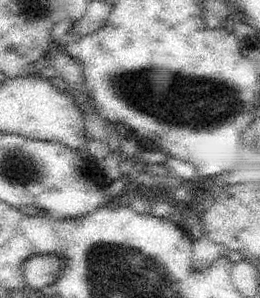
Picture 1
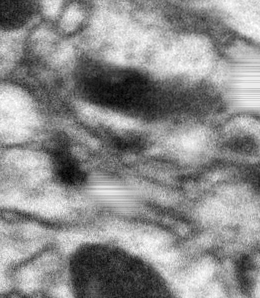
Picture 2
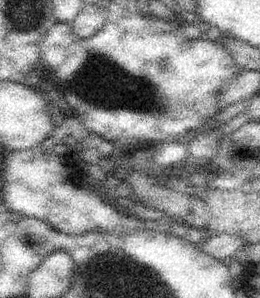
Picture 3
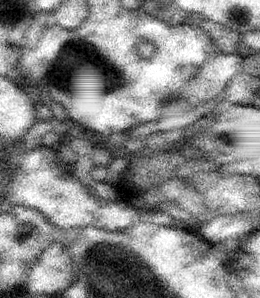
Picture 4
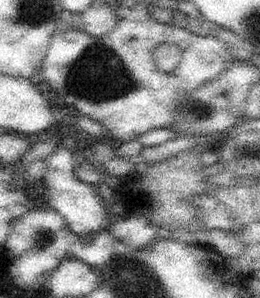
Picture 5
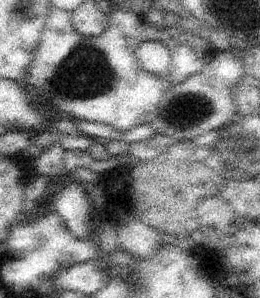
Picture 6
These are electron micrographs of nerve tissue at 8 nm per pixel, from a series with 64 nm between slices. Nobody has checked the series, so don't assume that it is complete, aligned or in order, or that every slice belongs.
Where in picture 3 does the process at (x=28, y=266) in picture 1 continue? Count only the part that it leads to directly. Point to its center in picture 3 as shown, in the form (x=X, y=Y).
(x=50, y=280)

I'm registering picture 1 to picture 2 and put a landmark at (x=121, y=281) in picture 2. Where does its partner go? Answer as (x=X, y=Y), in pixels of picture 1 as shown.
(x=136, y=279)

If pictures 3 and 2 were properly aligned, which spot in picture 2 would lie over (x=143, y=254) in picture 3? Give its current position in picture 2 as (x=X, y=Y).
(x=135, y=248)

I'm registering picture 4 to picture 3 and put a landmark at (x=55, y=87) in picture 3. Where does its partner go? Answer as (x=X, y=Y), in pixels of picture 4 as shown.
(x=40, y=80)

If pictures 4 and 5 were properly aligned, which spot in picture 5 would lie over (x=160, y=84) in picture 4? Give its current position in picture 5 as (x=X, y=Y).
(x=182, y=95)

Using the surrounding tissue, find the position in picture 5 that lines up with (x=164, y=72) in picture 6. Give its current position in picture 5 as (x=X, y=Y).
(x=174, y=74)

